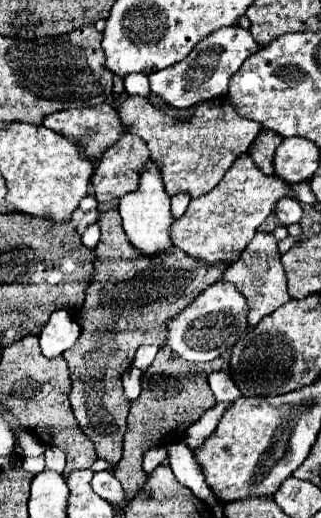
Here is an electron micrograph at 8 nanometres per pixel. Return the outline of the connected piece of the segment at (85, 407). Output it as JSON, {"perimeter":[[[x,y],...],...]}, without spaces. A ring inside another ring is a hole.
{"perimeter":[[[116,207],[102,213],[98,225],[102,235],[96,245],[94,273],[78,313],[82,335],[76,345],[64,353],[64,359],[70,367],[70,403],[80,429],[94,443],[98,459],[118,465],[130,409],[122,391],[122,373],[132,367],[134,353],[140,345],[154,343],[162,347],[166,323],[184,311],[208,285],[216,283],[230,263],[210,265],[188,257],[178,247],[170,247],[158,255],[138,253],[122,229],[122,217]]]}

